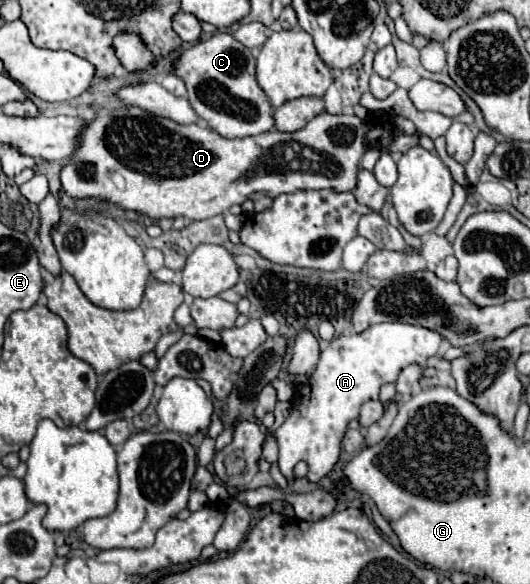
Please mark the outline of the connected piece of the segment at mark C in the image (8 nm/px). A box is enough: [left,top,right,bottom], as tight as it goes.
[176,33,272,137]

